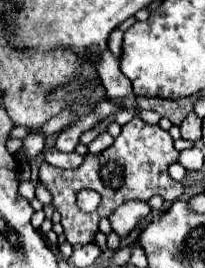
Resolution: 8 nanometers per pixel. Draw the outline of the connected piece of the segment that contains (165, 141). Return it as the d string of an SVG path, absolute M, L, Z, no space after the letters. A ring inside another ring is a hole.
M134 117L130 123L122 127L122 133L116 137L112 147L104 149L98 155L86 155L80 167L58 169L48 163L42 163L40 181L52 193L54 209L58 209L62 215L62 227L66 233L66 241L72 247L92 243L98 233L98 221L102 217L110 217L110 213L116 211L126 201L132 201L132 199L148 201L150 197L160 195L164 201L174 203L184 193L182 183L174 181L168 175L168 167L178 161L178 155L180 153L176 151L174 139L168 131L160 129L160 125L148 125L140 117ZM80 189L92 189L100 193L102 201L96 211L84 213L78 207L76 195Z

